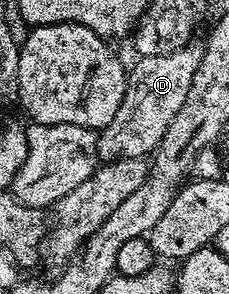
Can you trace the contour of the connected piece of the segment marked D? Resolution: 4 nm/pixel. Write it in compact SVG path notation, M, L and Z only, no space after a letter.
M194 39L171 51L167 55L142 57L127 73L128 84L125 86L123 103L115 111L115 119L106 129L100 130L97 138L98 158L106 162L116 161L122 157L148 158L159 147L171 119L175 119L179 107L187 100L187 91L191 91L191 79L199 71L199 59L203 59L204 44Z

